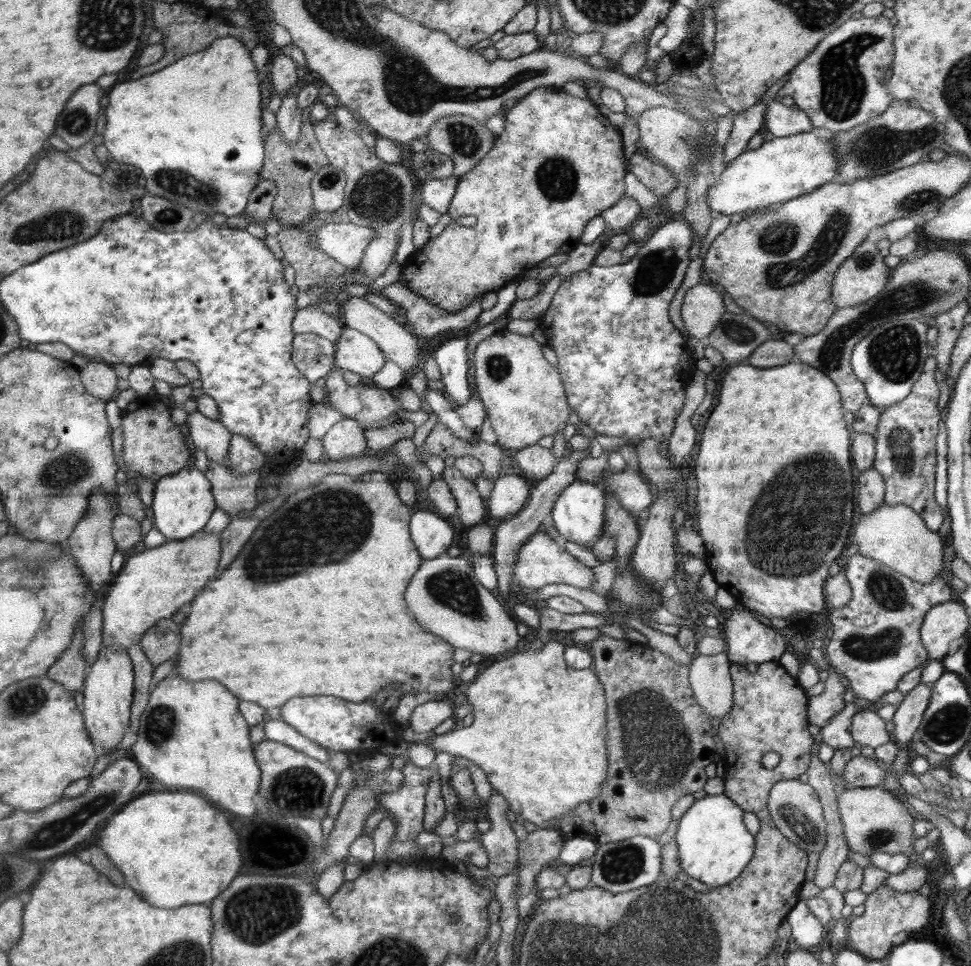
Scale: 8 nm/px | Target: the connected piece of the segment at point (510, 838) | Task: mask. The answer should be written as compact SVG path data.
M492 790L490 800L486 802L487 816L492 826L487 833L481 833L480 844L486 850L488 866L484 873L497 877L506 876L519 865L518 838L509 822L508 802L504 796Z

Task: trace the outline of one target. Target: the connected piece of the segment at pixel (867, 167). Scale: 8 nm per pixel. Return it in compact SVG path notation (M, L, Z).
M894 99L880 115L848 131L834 133L832 144L836 150L836 181L842 184L862 178L876 178L895 170L915 165L923 156L946 143L944 124L934 119L932 114L909 101Z

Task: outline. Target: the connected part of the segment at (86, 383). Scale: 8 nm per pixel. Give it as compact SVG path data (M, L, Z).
M91 359L80 371L81 383L91 396L106 402L115 399L119 378L111 364Z

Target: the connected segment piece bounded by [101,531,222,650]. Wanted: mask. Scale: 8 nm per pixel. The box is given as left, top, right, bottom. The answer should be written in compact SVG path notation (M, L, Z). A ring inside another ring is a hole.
M194 533L190 538L168 540L157 548L131 553L127 563L103 594L102 645L122 645L126 650L160 619L170 619L186 602L192 601L218 575L222 552L218 533Z

